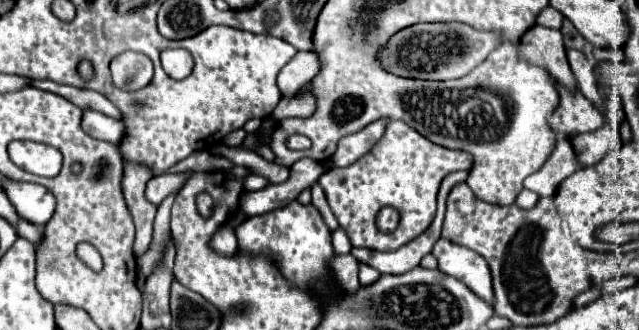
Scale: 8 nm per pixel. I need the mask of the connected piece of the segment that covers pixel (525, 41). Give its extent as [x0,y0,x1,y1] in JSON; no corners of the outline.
[518,27,578,91]

